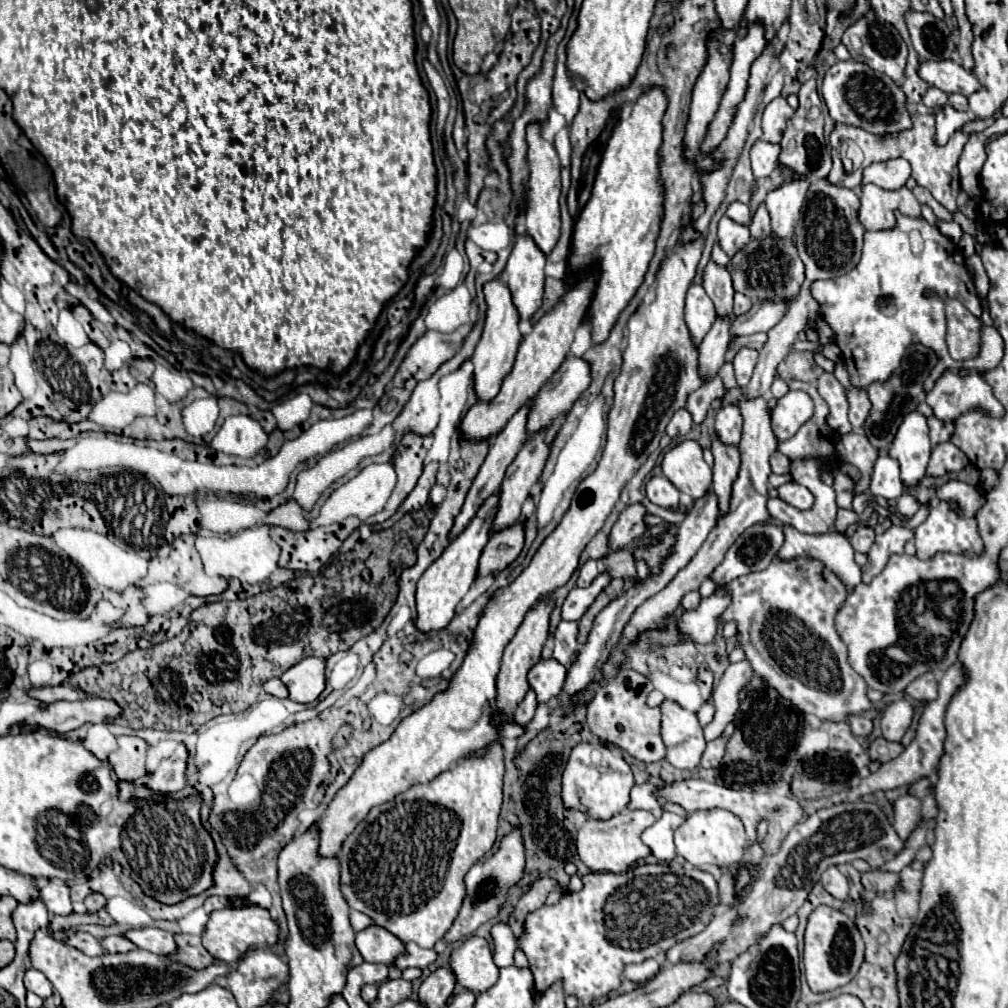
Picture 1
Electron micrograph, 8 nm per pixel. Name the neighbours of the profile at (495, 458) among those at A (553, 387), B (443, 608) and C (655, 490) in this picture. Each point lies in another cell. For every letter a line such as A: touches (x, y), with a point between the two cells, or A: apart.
A: touches (527, 419)
B: touches (474, 514)
C: apart

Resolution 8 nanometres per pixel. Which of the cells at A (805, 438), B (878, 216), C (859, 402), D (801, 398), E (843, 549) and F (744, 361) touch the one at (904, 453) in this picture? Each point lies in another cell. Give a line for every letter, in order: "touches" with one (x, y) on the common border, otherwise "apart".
A: apart
B: apart
C: apart
D: apart
E: apart
F: apart

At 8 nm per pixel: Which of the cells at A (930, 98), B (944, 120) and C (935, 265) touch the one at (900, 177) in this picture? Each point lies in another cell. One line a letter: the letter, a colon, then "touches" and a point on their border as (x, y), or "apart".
A: apart
B: apart
C: apart

